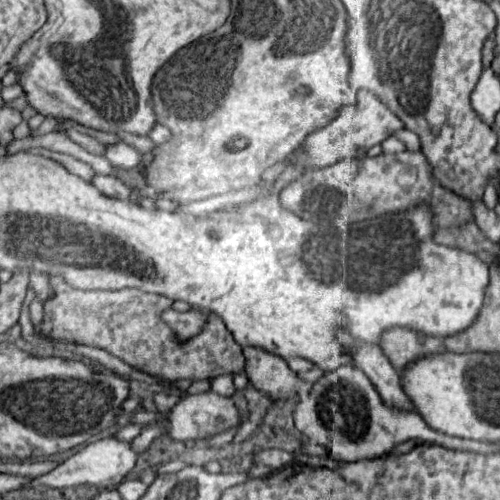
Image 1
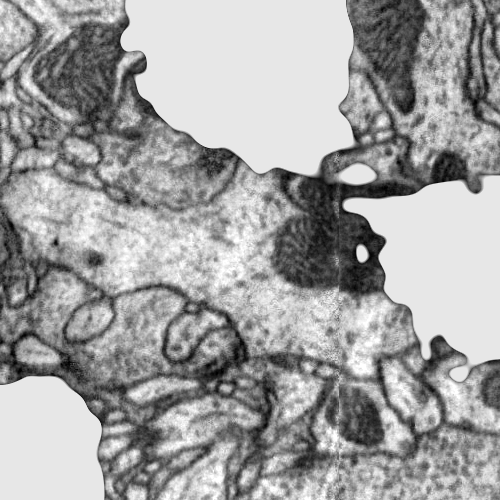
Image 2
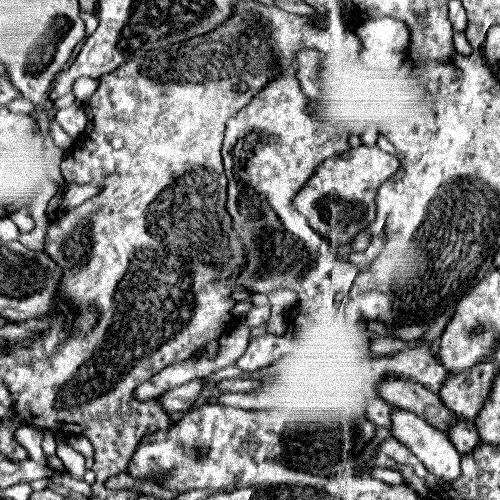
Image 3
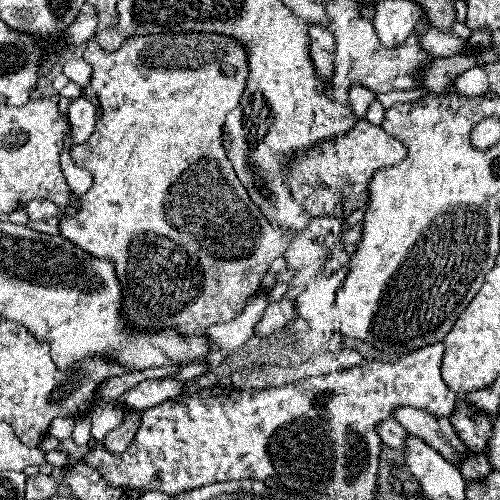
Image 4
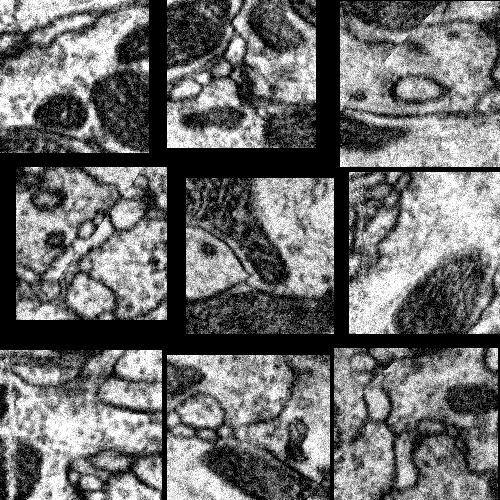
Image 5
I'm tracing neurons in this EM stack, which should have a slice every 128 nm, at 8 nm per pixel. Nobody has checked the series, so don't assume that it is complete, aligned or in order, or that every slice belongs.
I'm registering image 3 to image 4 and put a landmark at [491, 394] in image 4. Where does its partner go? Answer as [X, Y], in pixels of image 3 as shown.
[498, 380]

